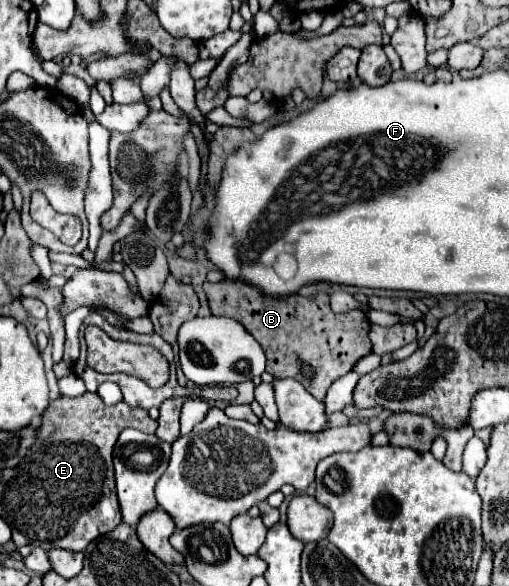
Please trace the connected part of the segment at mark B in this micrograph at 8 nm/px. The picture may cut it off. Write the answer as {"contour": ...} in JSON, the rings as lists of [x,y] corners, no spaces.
{"contour":[[[223,279],[219,283],[205,281],[203,289],[207,293],[213,315],[219,315],[219,317],[223,315],[239,321],[261,343],[267,355],[267,373],[275,375],[277,379],[285,379],[285,377],[297,379],[317,401],[325,399],[329,385],[337,377],[349,373],[361,357],[371,353],[371,341],[367,337],[371,323],[367,315],[359,309],[347,311],[347,313],[333,313],[329,307],[327,293],[315,293],[313,297],[303,297],[299,293],[291,293],[287,297],[267,297],[253,285],[247,285],[245,281],[231,281],[231,279]]]}

